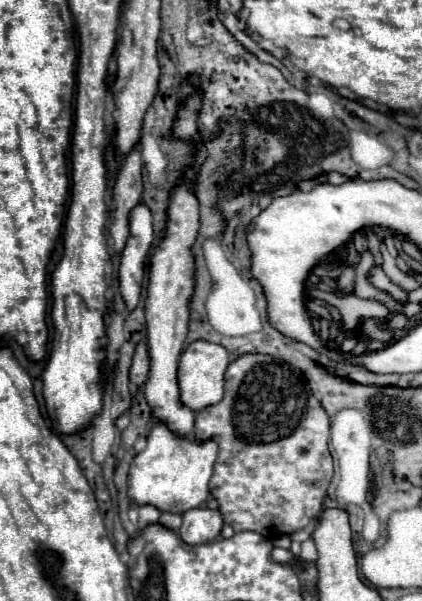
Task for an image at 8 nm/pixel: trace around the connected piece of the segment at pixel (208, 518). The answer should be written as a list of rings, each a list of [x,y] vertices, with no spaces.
[[[194,508],[182,514],[182,526],[178,534],[186,544],[196,546],[196,544],[212,542],[214,538],[218,538],[222,526],[224,526],[224,520],[218,510]]]

